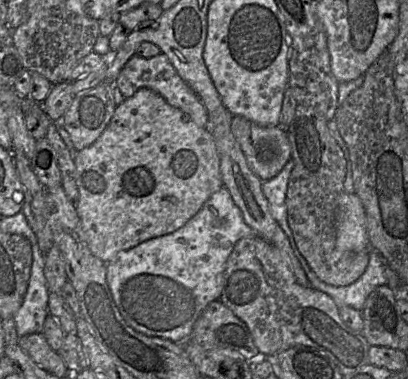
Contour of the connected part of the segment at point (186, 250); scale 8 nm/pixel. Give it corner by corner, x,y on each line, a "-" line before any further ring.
222,186
178,230
120,252
112,261
106,263
106,280
125,322
137,332
149,337
160,337
174,343
188,340
194,323
203,310
210,302
220,298
226,262
235,244
240,239
253,236
257,236
256,232
245,223
242,212
229,191

